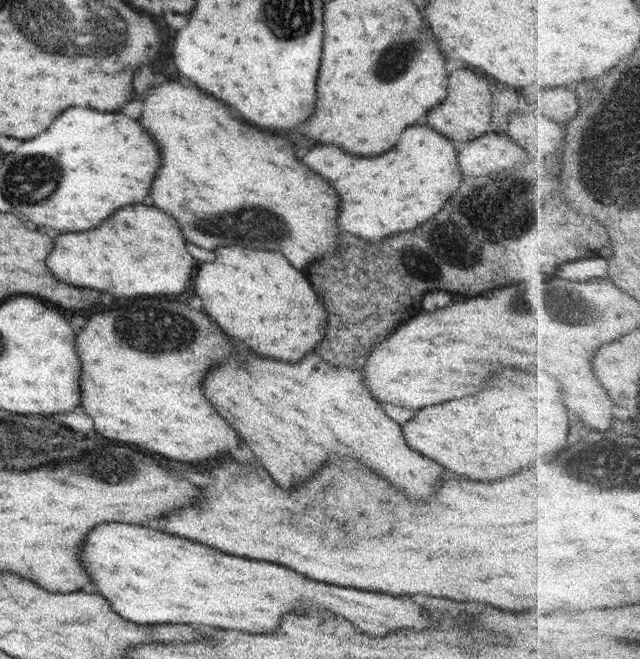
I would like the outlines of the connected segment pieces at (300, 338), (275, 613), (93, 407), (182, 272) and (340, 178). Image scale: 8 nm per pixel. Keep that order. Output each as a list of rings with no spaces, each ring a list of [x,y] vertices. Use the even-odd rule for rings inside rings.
[[[218,246],[214,250],[216,260],[206,262],[194,276],[196,294],[202,298],[206,314],[234,340],[244,342],[252,352],[282,362],[298,362],[324,338],[326,310],[318,302],[318,296],[302,272],[292,268],[288,260],[278,252],[250,250],[240,246]]]
[[[98,524],[78,548],[78,558],[96,592],[112,604],[112,610],[139,625],[206,624],[266,634],[278,628],[280,616],[288,610],[300,612],[314,606],[350,620],[368,636],[384,636],[390,630],[402,628],[422,632],[432,626],[428,612],[412,600],[314,582],[284,566],[234,558],[198,542],[164,533],[156,526]]]
[[[173,297],[142,298],[130,306],[92,314],[76,334],[74,348],[80,356],[82,378],[80,394],[82,408],[94,420],[96,430],[120,444],[130,444],[136,448],[146,448],[150,452],[162,454],[180,462],[204,462],[214,456],[222,456],[228,448],[240,444],[238,434],[232,426],[206,402],[200,388],[200,380],[208,368],[228,356],[234,346],[228,336],[224,336],[204,312],[196,312],[186,304],[172,301]]]
[[[138,204],[116,210],[100,228],[56,236],[46,266],[58,280],[70,286],[132,298],[184,292],[194,272],[194,258],[188,254],[186,240],[174,218],[154,206]]]
[[[430,126],[406,128],[398,144],[378,158],[360,160],[336,146],[316,146],[302,162],[338,192],[338,228],[368,242],[378,242],[378,238],[406,232],[430,220],[458,190],[462,178],[452,142]]]

